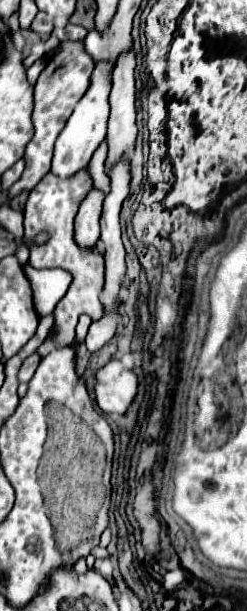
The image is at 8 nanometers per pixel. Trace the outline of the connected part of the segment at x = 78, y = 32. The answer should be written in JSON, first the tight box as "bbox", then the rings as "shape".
{"bbox":[60,24,88,42],"shape":[[[68,24],[63,30],[60,39],[61,42],[84,40],[87,34],[88,31],[82,26]]]}

